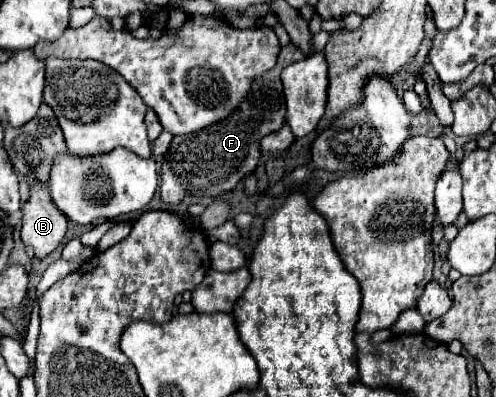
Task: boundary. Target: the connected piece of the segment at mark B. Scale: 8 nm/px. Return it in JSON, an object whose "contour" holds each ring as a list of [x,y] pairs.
{"contour":[[[34,182],[28,202],[22,204],[22,242],[42,260],[64,240],[66,230],[68,218],[52,202],[48,186]]]}

